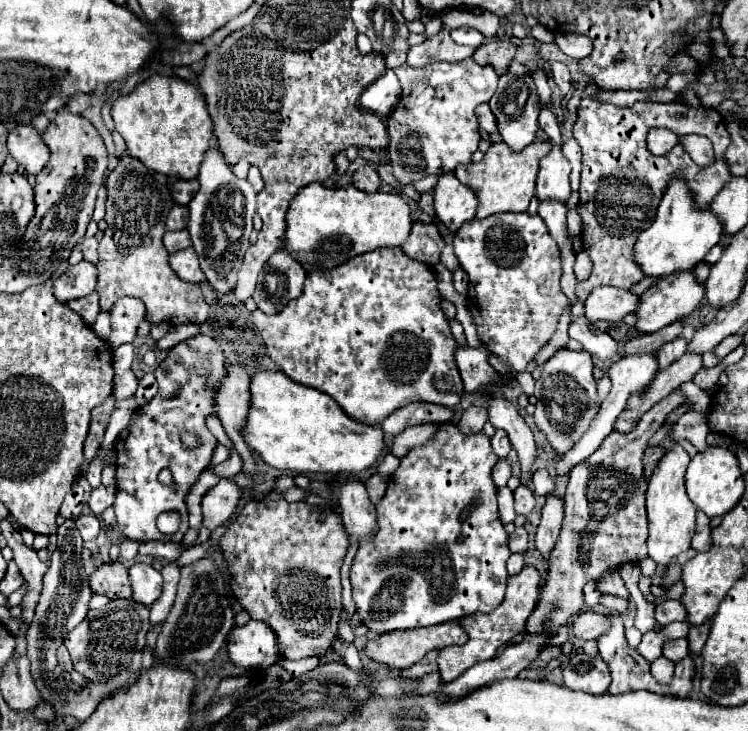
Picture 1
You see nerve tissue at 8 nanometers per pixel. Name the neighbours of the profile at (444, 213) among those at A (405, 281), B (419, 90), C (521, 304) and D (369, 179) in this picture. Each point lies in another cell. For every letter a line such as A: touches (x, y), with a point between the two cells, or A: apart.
A: apart
B: touches (445, 172)
C: touches (464, 223)
D: apart

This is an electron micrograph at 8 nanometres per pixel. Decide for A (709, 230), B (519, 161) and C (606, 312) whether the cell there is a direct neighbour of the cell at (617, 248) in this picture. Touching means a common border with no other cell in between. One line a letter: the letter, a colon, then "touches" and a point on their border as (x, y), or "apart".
A: touches (655, 214)
B: apart
C: touches (604, 286)

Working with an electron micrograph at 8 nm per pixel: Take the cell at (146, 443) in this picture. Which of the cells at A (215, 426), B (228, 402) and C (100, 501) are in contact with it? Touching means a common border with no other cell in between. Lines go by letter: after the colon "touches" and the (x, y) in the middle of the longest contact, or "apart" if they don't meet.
A: touches (209, 429)
B: touches (218, 382)
C: touches (115, 496)

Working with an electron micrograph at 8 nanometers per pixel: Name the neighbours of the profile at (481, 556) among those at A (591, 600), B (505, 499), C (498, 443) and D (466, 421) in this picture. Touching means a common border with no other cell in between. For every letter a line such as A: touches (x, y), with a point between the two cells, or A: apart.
A: apart
B: touches (497, 508)
C: touches (493, 451)
D: touches (466, 432)

